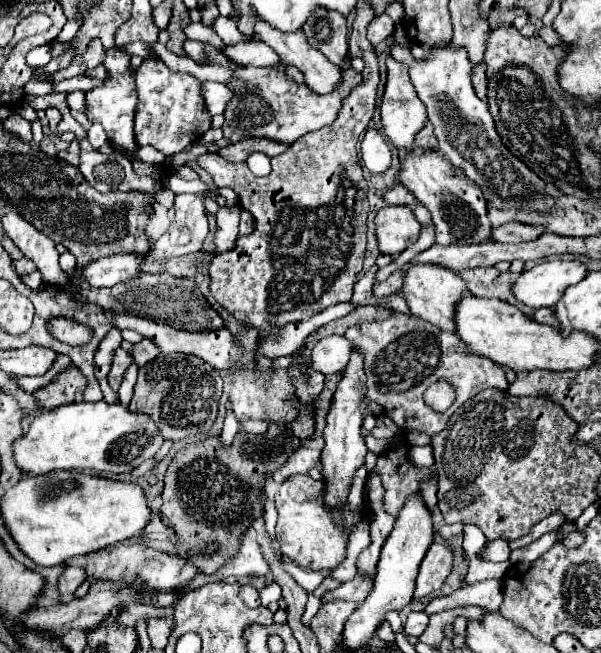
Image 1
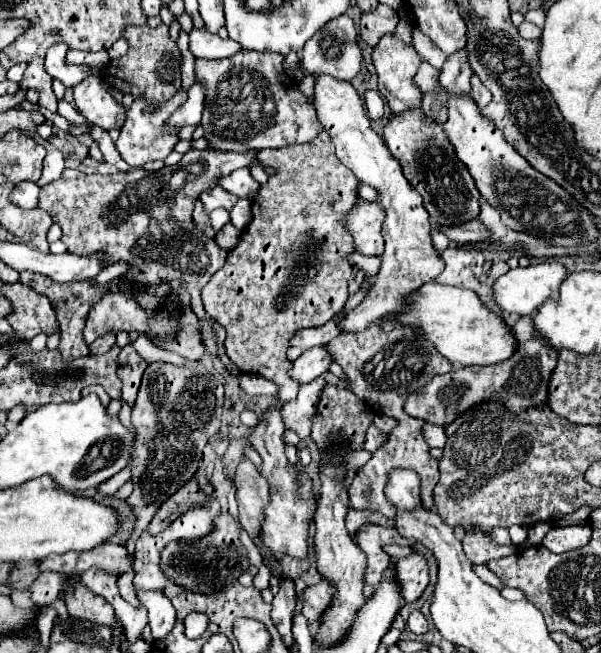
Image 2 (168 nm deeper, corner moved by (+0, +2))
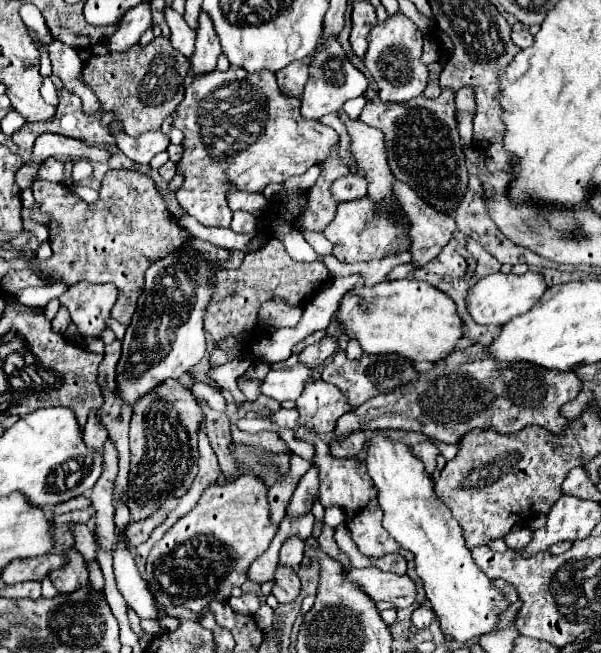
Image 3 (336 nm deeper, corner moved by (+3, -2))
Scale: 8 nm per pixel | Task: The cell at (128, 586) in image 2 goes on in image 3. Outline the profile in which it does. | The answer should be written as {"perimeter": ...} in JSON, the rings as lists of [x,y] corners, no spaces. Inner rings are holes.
{"perimeter":[[[166,380],[134,404],[130,422],[130,480],[128,508],[134,520],[144,520],[168,500],[184,496],[198,474],[198,432],[202,428],[202,408],[198,398],[180,382]]]}

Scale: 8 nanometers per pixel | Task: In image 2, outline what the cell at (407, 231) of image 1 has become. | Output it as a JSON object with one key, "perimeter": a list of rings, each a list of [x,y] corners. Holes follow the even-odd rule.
{"perimeter":[[[359,200],[343,218],[341,226],[351,234],[353,248],[365,256],[381,256],[383,254],[383,224],[385,212],[377,202]]]}

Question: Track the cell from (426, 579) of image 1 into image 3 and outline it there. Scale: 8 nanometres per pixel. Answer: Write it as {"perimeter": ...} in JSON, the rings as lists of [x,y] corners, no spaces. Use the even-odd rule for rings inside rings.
{"perimeter":[[[352,568],[348,578],[356,582],[374,602],[386,600],[396,608],[408,608],[416,600],[416,584],[408,574],[398,576],[394,572],[382,572],[380,568]]]}

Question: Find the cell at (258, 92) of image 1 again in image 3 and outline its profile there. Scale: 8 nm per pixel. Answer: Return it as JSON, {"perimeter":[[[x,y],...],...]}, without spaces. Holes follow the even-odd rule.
{"perimeter":[[[230,66],[226,72],[214,70],[206,76],[194,76],[190,86],[186,86],[186,98],[176,110],[174,126],[184,132],[184,156],[178,162],[178,170],[184,174],[184,184],[178,188],[178,204],[194,216],[204,226],[228,226],[232,220],[232,210],[226,204],[226,180],[236,188],[246,192],[262,192],[270,182],[286,182],[290,176],[304,174],[310,166],[320,164],[330,146],[338,142],[338,134],[312,120],[302,120],[300,98],[282,96],[276,74],[266,72],[246,72],[244,68]]]}

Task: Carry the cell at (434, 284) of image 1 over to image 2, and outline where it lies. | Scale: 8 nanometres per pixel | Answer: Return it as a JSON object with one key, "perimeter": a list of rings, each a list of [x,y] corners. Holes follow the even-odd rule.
{"perimeter":[[[317,76],[315,78],[315,110],[317,110],[317,118],[323,124],[323,128],[329,132],[335,148],[337,148],[337,158],[363,182],[373,186],[379,192],[379,204],[385,210],[385,224],[383,224],[383,238],[385,238],[385,254],[381,256],[383,264],[381,264],[381,272],[379,278],[373,286],[373,290],[365,296],[365,300],[351,310],[345,318],[339,320],[339,330],[341,334],[347,332],[361,332],[365,330],[369,324],[373,324],[377,318],[393,312],[393,308],[397,308],[397,296],[405,296],[405,292],[413,292],[413,288],[419,288],[425,282],[433,282],[435,276],[441,274],[443,268],[443,260],[441,256],[435,252],[433,244],[431,244],[431,222],[429,222],[429,214],[421,204],[421,196],[415,192],[415,188],[407,182],[407,178],[401,172],[401,164],[397,162],[397,158],[391,154],[391,150],[385,146],[383,138],[371,128],[371,120],[363,108],[363,102],[359,98],[359,94],[355,92],[355,88],[351,84],[341,84],[341,80],[333,80],[333,76]]]}

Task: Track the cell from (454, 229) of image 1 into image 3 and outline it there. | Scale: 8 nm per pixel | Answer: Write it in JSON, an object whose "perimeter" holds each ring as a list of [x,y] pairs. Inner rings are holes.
{"perimeter":[[[446,88],[436,99],[421,94],[406,104],[368,102],[360,120],[384,132],[388,146],[388,164],[400,182],[406,182],[424,202],[444,214],[454,214],[458,200],[468,188],[468,168],[462,154],[456,116],[456,92]]]}

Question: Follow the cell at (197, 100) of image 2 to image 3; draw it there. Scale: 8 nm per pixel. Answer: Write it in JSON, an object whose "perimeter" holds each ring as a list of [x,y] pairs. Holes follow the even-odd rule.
{"perimeter":[[[114,122],[110,126],[110,134],[116,138],[116,146],[134,162],[138,164],[148,164],[154,154],[162,152],[168,148],[170,138],[160,130],[160,132],[144,132],[142,136],[134,138],[128,136],[122,128],[120,122]]]}

